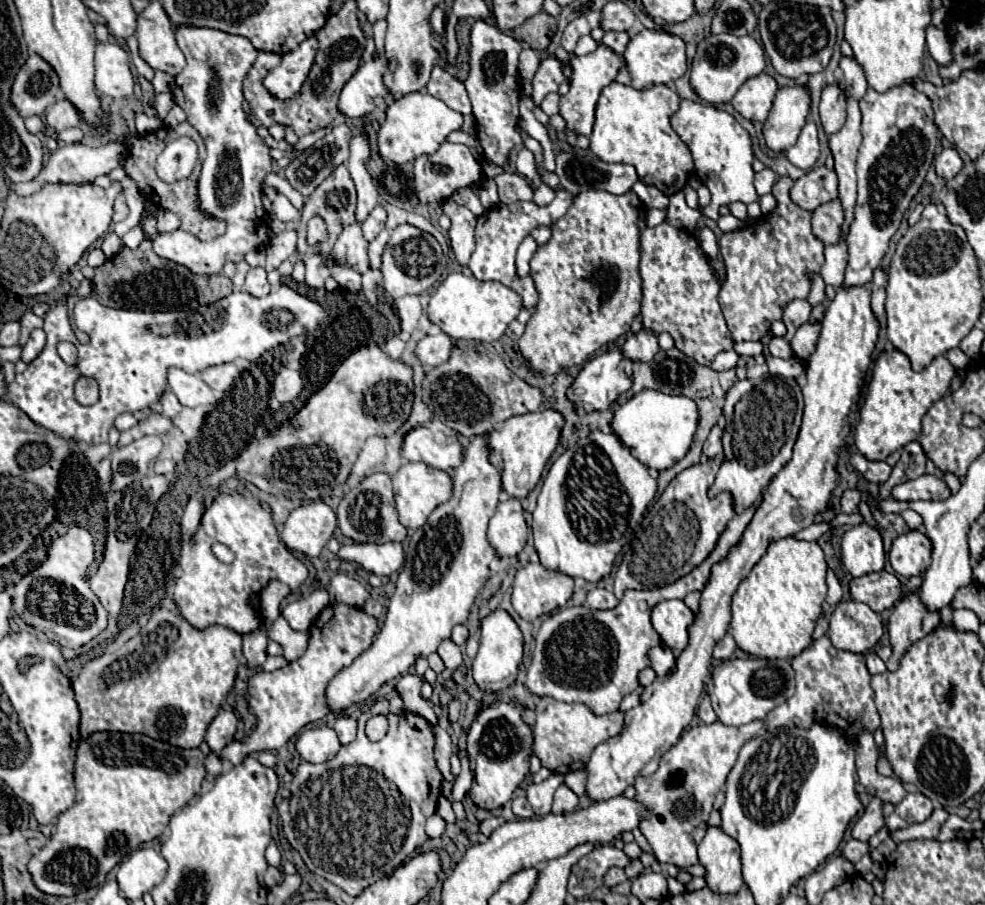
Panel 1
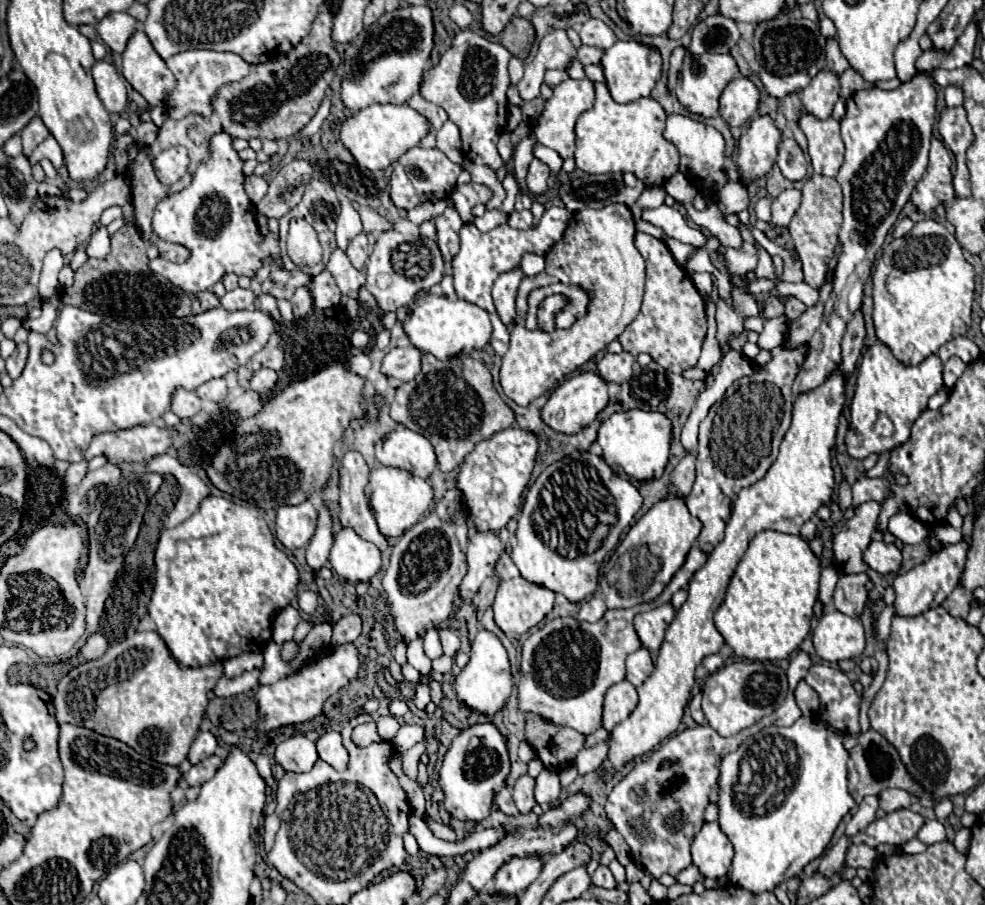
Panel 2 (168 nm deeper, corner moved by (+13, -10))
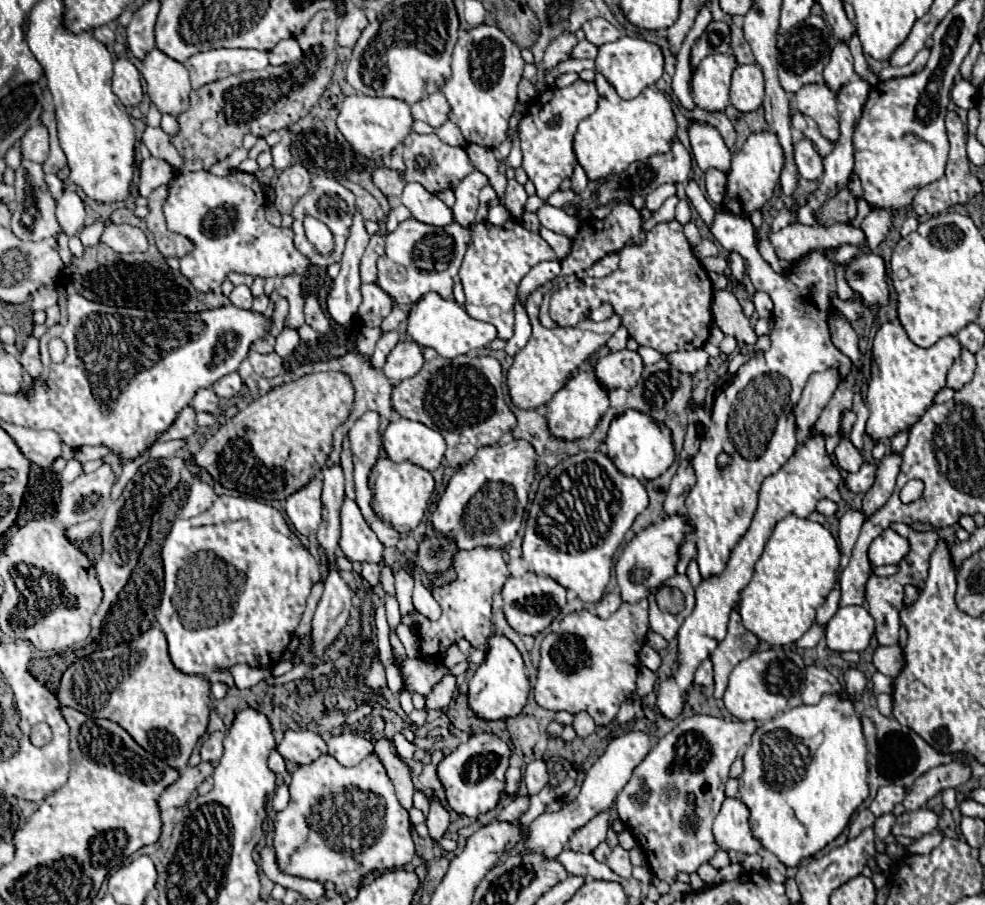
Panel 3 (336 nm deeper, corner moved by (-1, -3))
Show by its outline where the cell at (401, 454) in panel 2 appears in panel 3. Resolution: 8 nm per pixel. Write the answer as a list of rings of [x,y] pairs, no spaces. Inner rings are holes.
[[[406,418],[388,424],[382,436],[382,446],[392,462],[412,462],[428,472],[440,466],[446,450],[440,432]]]

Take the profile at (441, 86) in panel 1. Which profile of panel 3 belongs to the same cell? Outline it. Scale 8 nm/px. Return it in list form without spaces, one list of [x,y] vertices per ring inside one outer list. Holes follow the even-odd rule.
[[[434,92],[432,96],[412,104],[410,110],[412,110],[414,120],[422,120],[422,122],[430,124],[432,128],[438,128],[440,124],[444,124],[448,120],[450,106],[448,106],[448,102],[446,102],[442,92]]]

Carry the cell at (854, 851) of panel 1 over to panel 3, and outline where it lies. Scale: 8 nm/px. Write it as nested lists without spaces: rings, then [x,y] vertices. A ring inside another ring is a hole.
[[[886,814],[886,816],[878,816],[876,822],[874,822],[874,832],[876,832],[876,848],[878,852],[886,850],[886,844],[884,844],[884,838],[890,834],[890,828],[894,826],[894,820],[896,816],[894,814]]]

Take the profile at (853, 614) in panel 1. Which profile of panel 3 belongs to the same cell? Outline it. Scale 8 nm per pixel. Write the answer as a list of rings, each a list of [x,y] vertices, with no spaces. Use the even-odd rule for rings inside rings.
[[[842,606],[828,622],[824,638],[834,652],[862,652],[874,636],[874,618],[864,606]]]

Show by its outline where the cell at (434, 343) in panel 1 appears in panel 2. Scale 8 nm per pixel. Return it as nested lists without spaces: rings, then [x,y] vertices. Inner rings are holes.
[[[408,345],[390,349],[382,361],[382,373],[400,381],[410,381],[420,373],[422,351]]]

